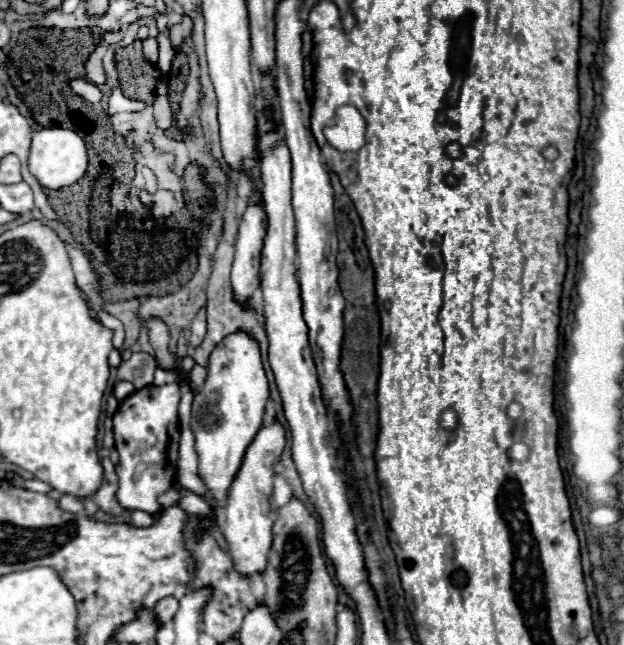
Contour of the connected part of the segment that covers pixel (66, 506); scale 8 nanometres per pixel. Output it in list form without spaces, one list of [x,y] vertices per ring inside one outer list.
[[[63,496],[61,500],[59,500],[59,506],[63,508],[63,510],[67,510],[67,512],[79,512],[79,510],[83,510],[83,498],[77,498],[77,496]]]

